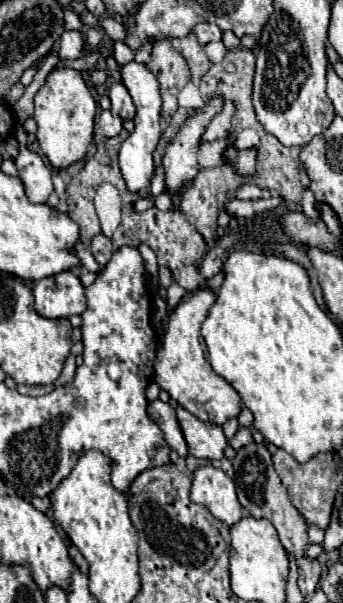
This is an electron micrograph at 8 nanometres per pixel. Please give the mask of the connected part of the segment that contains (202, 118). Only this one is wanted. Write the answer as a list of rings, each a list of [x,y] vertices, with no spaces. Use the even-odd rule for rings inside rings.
[[[212,96],[202,108],[194,110],[186,120],[184,124],[180,126],[176,138],[166,146],[166,152],[164,152],[164,158],[162,158],[162,168],[164,168],[164,176],[166,176],[166,188],[168,188],[168,194],[178,194],[188,182],[192,182],[196,178],[196,174],[202,170],[202,166],[198,164],[198,150],[200,150],[200,138],[206,130],[206,126],[210,124],[210,120],[222,110],[222,104],[224,104],[224,98],[222,96]]]

